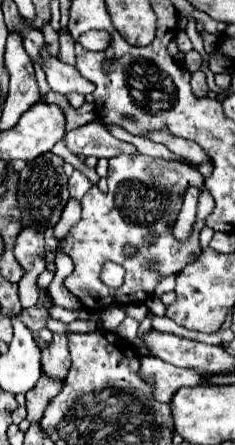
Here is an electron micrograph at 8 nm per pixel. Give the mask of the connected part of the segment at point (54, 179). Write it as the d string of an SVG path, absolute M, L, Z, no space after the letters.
M44 153L36 157L34 161L26 163L26 167L20 171L18 181L18 207L22 211L22 227L32 227L36 231L46 231L48 227L54 227L60 221L60 215L70 199L68 195L68 177L62 171L64 159L54 153Z

